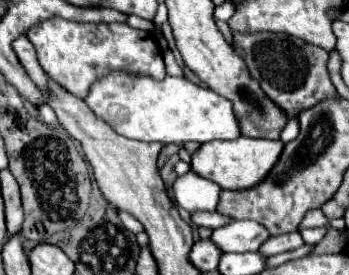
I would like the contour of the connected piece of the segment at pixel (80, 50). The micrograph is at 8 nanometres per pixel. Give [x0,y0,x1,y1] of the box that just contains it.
[26,17,166,99]

